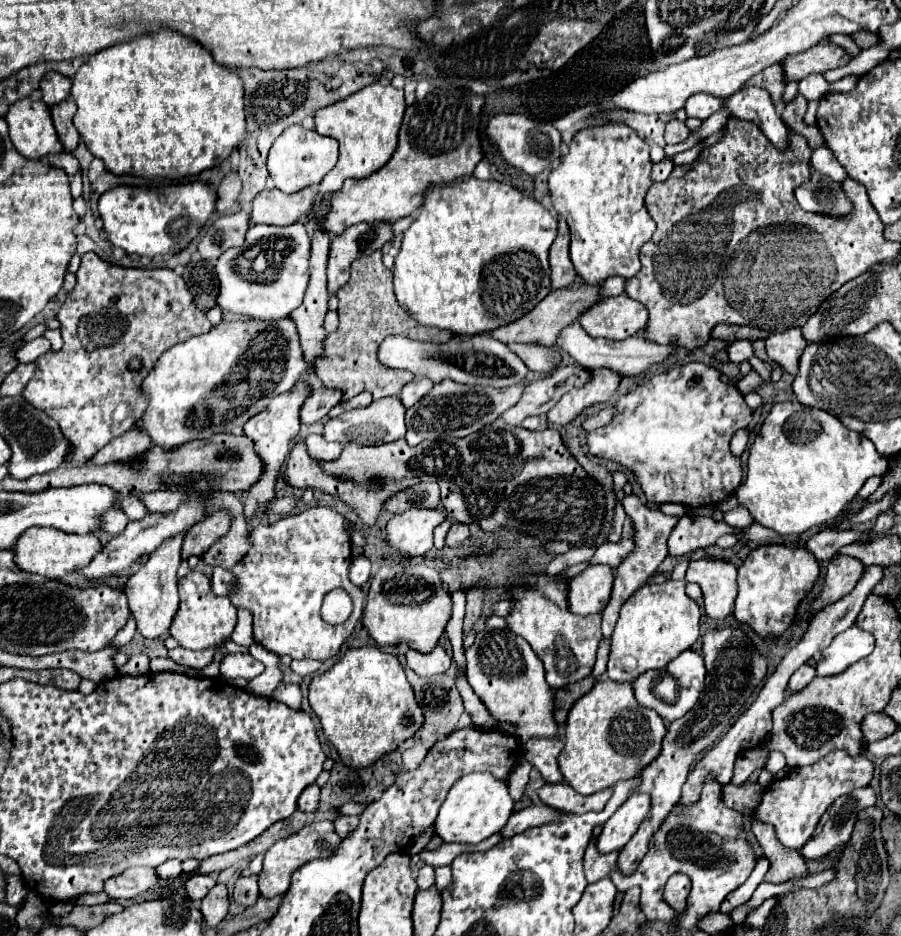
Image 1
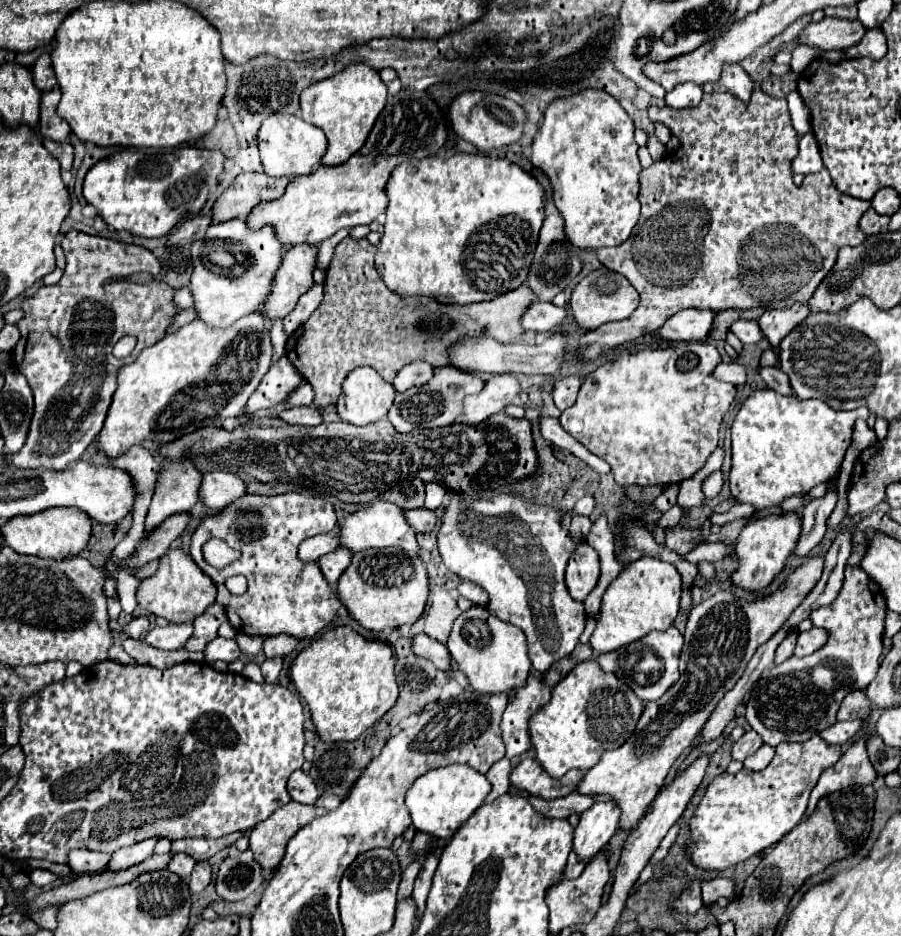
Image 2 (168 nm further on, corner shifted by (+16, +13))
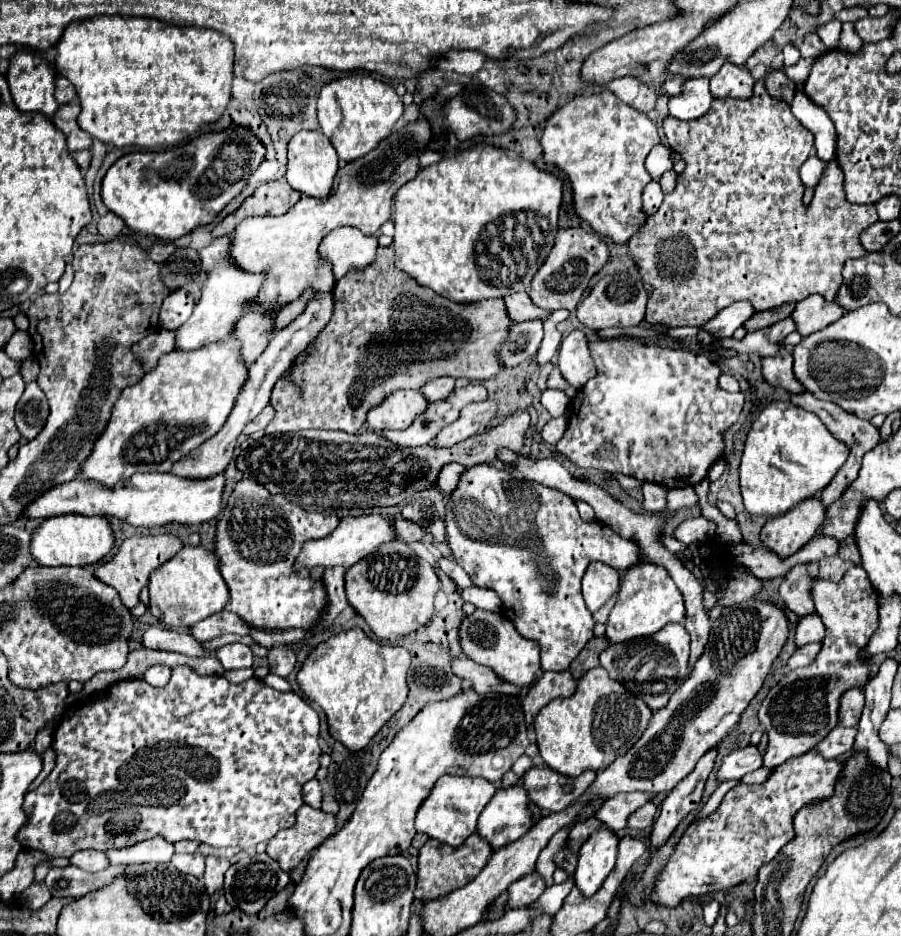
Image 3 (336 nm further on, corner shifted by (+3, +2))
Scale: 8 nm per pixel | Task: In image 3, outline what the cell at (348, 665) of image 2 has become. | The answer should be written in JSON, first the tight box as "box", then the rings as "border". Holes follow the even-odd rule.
{"box":[297,628,411,750],"border":[[[353,628],[349,632],[341,632],[337,636],[331,636],[327,642],[319,644],[303,662],[297,682],[307,698],[317,702],[329,724],[329,734],[341,742],[347,750],[363,750],[371,738],[389,722],[389,718],[407,702],[407,670],[411,666],[411,654],[401,646],[383,646],[371,638],[365,636],[361,628]]]}

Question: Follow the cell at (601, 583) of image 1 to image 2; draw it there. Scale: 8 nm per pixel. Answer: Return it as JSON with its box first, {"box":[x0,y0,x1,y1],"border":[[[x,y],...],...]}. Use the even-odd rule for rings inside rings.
{"box":[566,543,600,601],"border":[[[580,543],[566,567],[566,585],[572,599],[584,601],[596,587],[598,577],[600,577],[598,553],[588,543]]]}

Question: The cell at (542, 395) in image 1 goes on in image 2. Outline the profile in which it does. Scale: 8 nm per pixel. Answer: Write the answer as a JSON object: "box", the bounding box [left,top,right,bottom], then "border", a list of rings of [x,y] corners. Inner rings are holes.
{"box":[456,375,520,425],"border":[[[494,375],[490,381],[486,381],[480,393],[464,397],[464,411],[462,417],[456,419],[456,423],[480,425],[490,415],[504,411],[504,407],[514,401],[514,395],[518,395],[518,391],[520,383],[514,375]]]}

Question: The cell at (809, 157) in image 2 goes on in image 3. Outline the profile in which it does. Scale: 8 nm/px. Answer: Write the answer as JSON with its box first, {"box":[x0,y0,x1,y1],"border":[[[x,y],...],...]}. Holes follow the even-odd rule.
{"box":[801,156,829,188],"border":[[[809,156],[807,162],[801,166],[801,182],[809,188],[815,188],[819,184],[819,180],[823,178],[825,174],[825,168],[827,168],[829,162],[817,158],[817,156]]]}

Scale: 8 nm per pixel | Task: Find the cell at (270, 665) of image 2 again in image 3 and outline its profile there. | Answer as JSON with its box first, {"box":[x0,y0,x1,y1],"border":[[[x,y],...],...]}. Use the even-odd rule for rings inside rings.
{"box":[269,648,295,678],"border":[[[269,648],[269,668],[281,678],[289,678],[295,668],[295,652],[291,648]]]}

